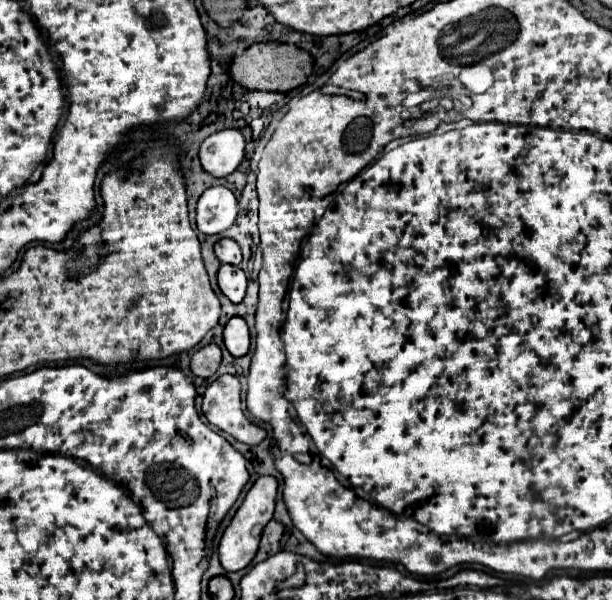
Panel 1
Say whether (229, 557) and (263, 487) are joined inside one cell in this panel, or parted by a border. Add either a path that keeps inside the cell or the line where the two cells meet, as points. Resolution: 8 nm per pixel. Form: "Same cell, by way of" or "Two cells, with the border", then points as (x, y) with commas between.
Same cell, by way of (231, 547)

